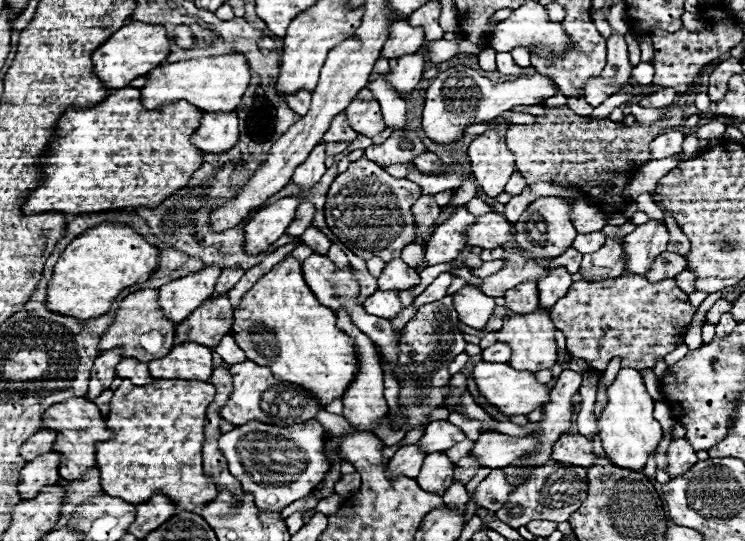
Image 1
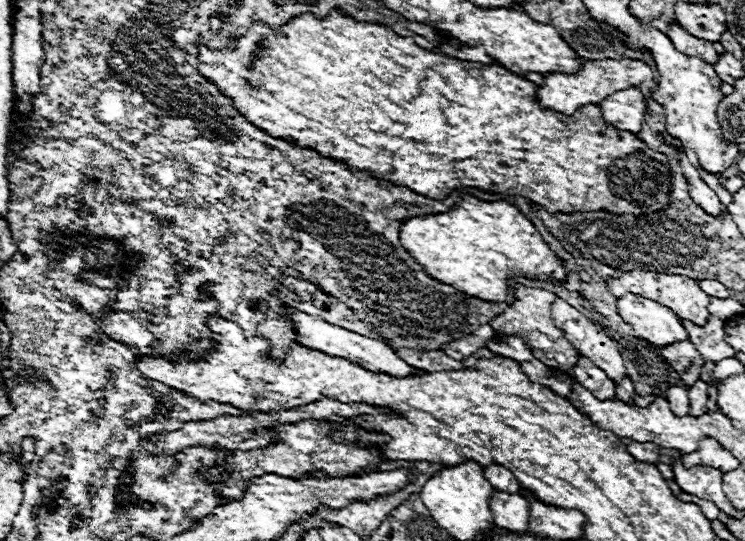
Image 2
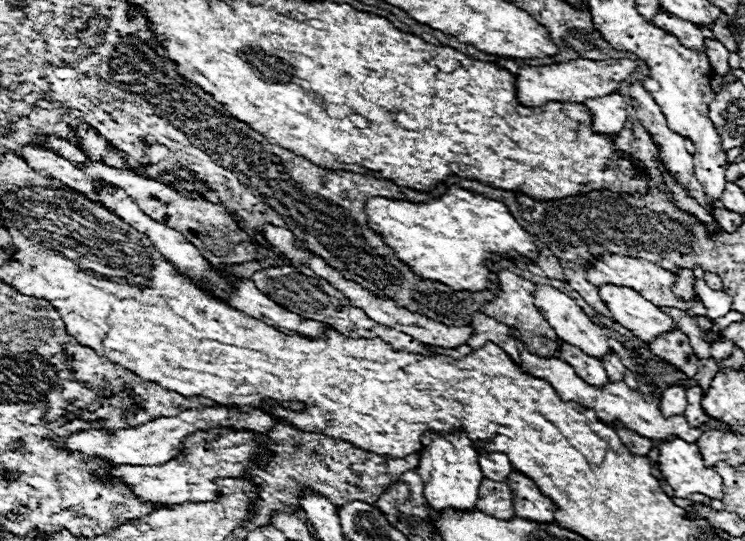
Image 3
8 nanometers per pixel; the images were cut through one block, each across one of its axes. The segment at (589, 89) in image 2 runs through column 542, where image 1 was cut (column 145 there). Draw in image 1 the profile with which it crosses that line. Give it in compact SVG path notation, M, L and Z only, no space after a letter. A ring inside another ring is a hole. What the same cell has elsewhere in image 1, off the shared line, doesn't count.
M230 52L212 58L202 56L202 58L164 64L148 72L146 84L140 88L140 98L146 108L158 108L168 102L186 100L206 112L232 112L240 106L248 82L250 82L250 68L242 54Z

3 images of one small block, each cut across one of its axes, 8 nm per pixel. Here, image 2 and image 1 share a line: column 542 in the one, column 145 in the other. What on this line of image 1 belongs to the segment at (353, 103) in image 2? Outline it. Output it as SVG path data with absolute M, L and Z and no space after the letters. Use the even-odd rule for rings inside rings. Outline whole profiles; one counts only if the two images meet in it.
M120 88L92 108L68 110L56 124L56 138L44 150L40 186L24 198L22 214L94 214L158 206L202 164L202 152L190 142L200 114L188 102L144 110L138 88Z

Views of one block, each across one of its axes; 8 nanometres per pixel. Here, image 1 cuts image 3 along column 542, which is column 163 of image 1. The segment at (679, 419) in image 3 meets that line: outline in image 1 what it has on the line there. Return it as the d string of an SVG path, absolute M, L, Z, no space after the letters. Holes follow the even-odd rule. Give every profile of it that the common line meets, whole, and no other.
M186 342L172 348L164 358L150 362L152 378L184 378L184 380L208 380L214 370L212 350L196 342Z

